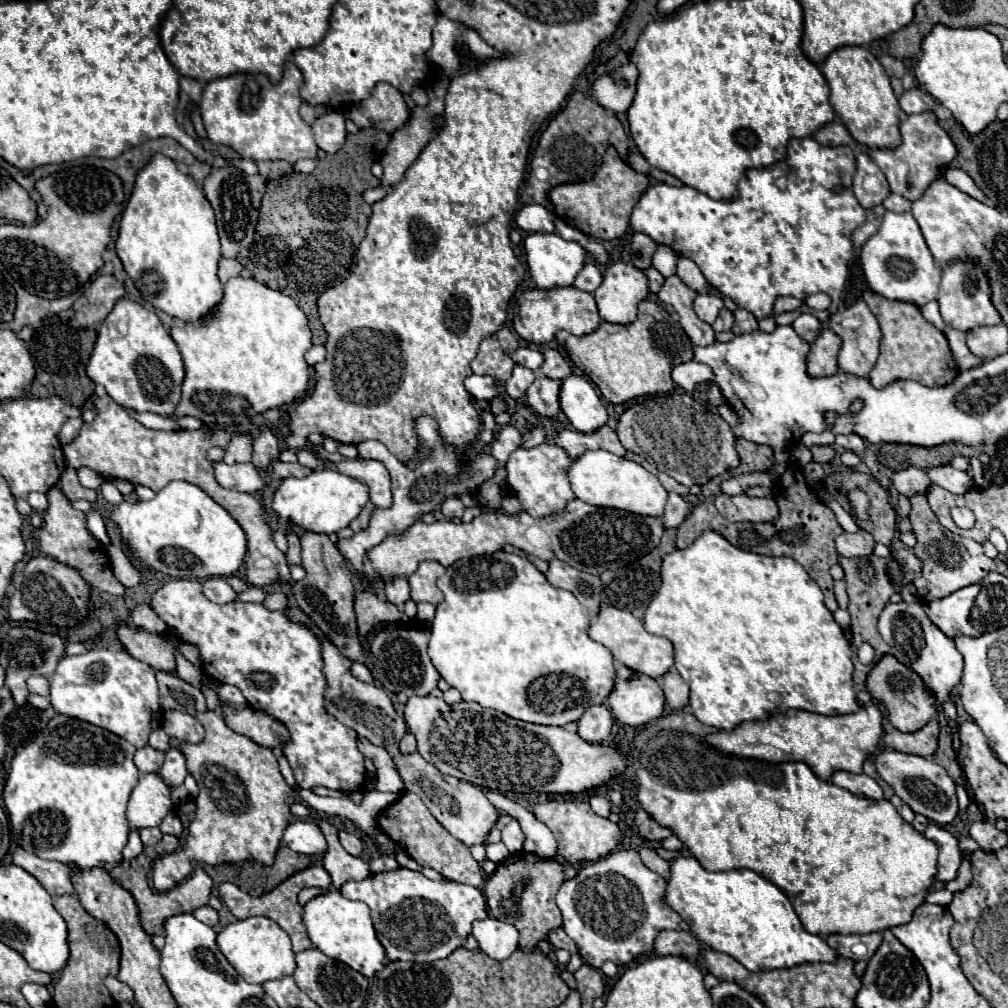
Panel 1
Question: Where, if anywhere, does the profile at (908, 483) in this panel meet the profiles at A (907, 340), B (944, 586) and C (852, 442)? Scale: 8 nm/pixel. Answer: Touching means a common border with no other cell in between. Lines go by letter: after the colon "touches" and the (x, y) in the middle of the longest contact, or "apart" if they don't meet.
A: apart
B: touches (918, 492)
C: apart

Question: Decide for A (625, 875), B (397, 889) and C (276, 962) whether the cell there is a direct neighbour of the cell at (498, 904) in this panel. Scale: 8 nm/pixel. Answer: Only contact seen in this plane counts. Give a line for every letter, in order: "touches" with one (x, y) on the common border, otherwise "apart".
A: touches (556, 895)
B: touches (485, 900)
C: apart

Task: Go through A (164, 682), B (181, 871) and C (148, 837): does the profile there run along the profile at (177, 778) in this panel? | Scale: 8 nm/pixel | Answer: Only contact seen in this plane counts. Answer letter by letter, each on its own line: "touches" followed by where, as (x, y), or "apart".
A: apart
B: touches (184, 757)
C: apart

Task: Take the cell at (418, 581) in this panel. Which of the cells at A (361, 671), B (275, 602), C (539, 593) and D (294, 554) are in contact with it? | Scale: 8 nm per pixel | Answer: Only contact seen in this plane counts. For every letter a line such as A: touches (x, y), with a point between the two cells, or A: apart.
A: apart
B: apart
C: touches (439, 588)
D: apart

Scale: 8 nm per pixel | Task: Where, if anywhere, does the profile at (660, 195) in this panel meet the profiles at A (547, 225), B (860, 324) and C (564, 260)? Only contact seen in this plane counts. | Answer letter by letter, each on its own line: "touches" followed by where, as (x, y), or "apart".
A: apart
B: touches (832, 315)
C: apart

